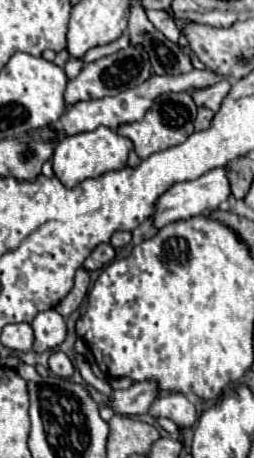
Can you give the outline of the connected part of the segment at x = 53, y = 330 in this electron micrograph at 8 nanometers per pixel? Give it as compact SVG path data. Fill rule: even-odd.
M56 309L40 311L32 321L32 329L34 329L34 337L36 337L34 351L38 351L38 353L56 349L66 339L64 317Z

